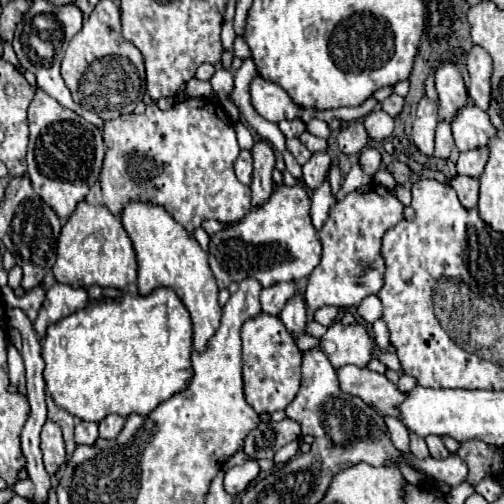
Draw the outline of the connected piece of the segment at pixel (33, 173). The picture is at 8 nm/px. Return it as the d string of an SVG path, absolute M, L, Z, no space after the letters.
M42 90L36 92L28 108L28 126L28 176L42 200L52 206L62 222L66 222L76 204L86 198L90 186L100 176L102 160L106 154L104 138L96 126L92 126L72 110L60 106L58 100Z

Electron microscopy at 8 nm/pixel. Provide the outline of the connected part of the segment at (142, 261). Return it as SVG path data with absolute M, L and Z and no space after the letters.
M130 200L120 212L120 220L132 238L138 258L138 290L148 294L158 286L174 288L192 316L194 326L194 350L204 350L208 340L220 326L222 308L218 306L218 286L208 268L208 256L200 248L194 236L190 236L182 224L178 224L164 206L152 202Z

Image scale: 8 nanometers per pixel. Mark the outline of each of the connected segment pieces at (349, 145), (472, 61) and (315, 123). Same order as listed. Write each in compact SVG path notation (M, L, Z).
M362 120L350 122L338 134L338 146L340 146L340 150L344 154L358 154L358 152L362 152L366 148L368 140L370 138L368 138L368 132L366 132Z
M472 46L466 52L466 68L470 74L468 84L468 96L472 104L476 104L480 110L486 110L490 104L490 76L492 76L492 58L484 48Z
M312 118L306 122L306 132L318 136L318 138L328 138L330 136L330 130L328 130L328 124L318 120L318 118Z

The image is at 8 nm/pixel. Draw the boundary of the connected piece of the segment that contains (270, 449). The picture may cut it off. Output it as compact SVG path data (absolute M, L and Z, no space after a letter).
M284 418L254 428L244 440L244 452L254 458L274 458L274 454L292 440L300 440L302 430L296 420Z

